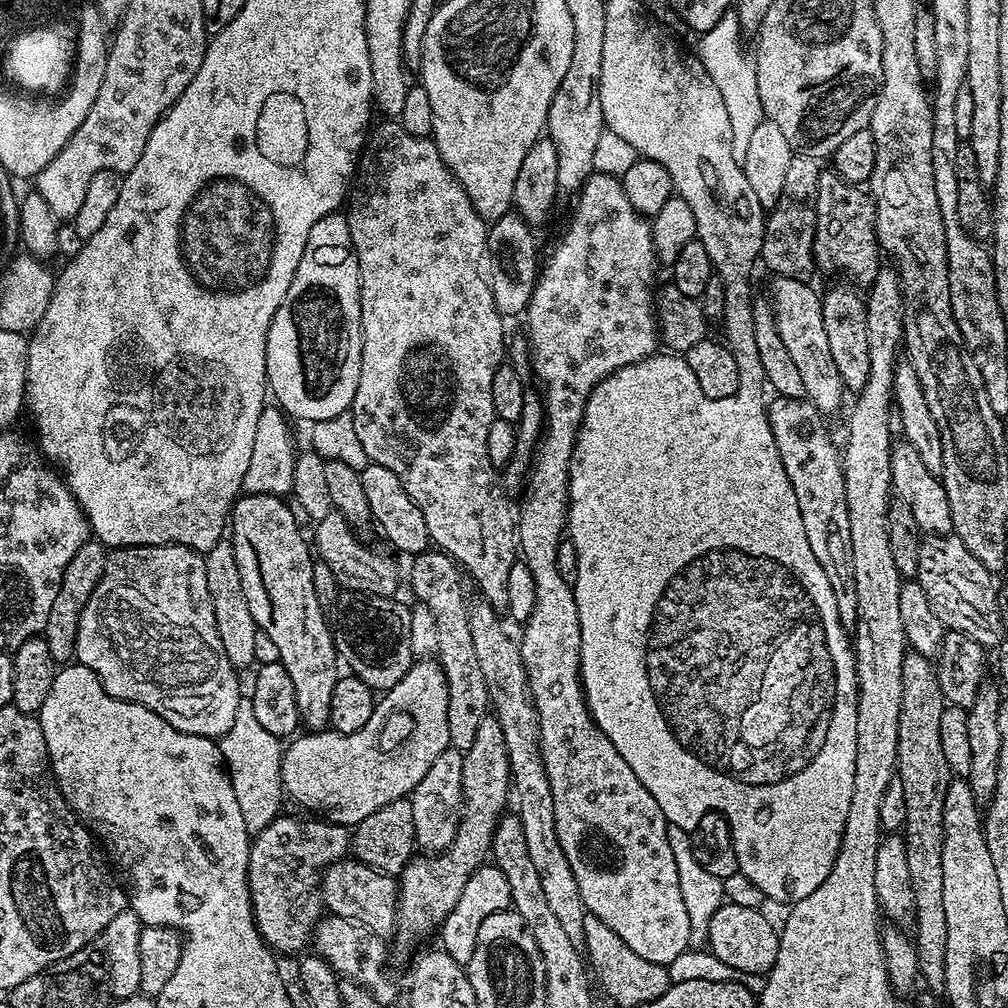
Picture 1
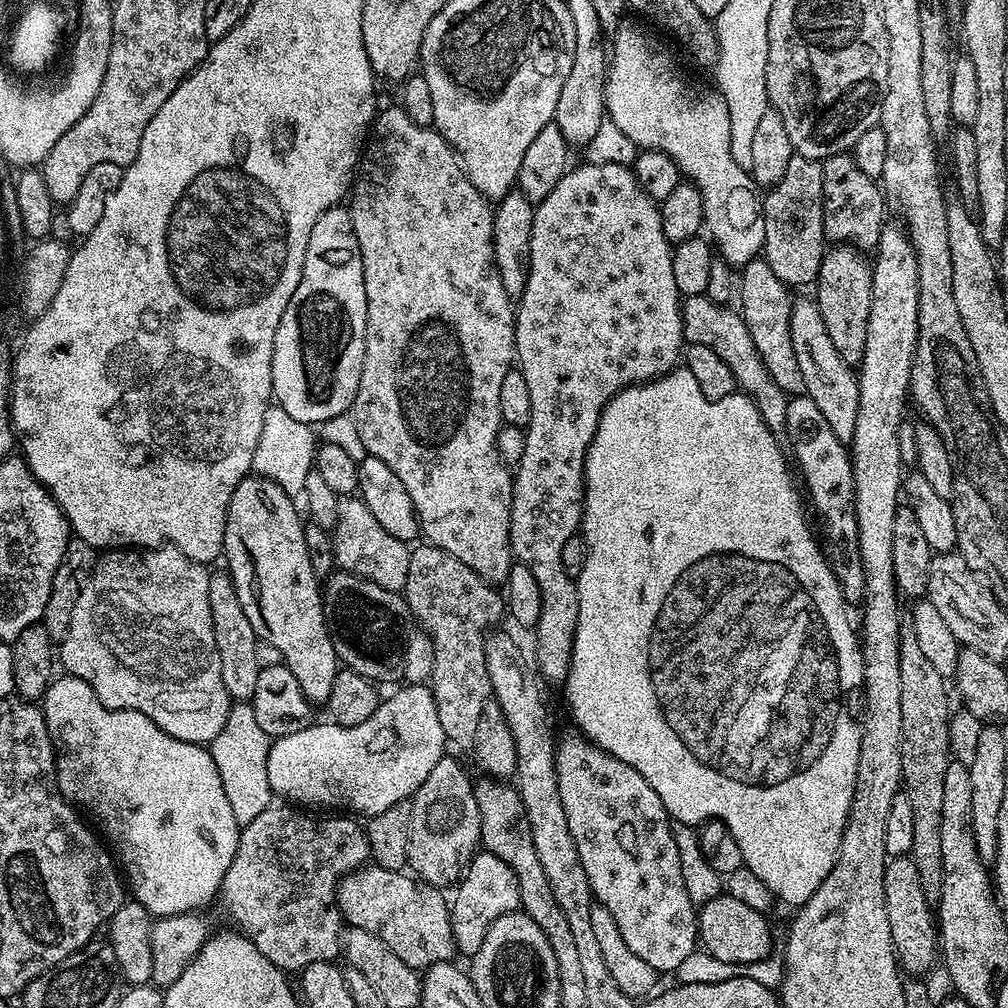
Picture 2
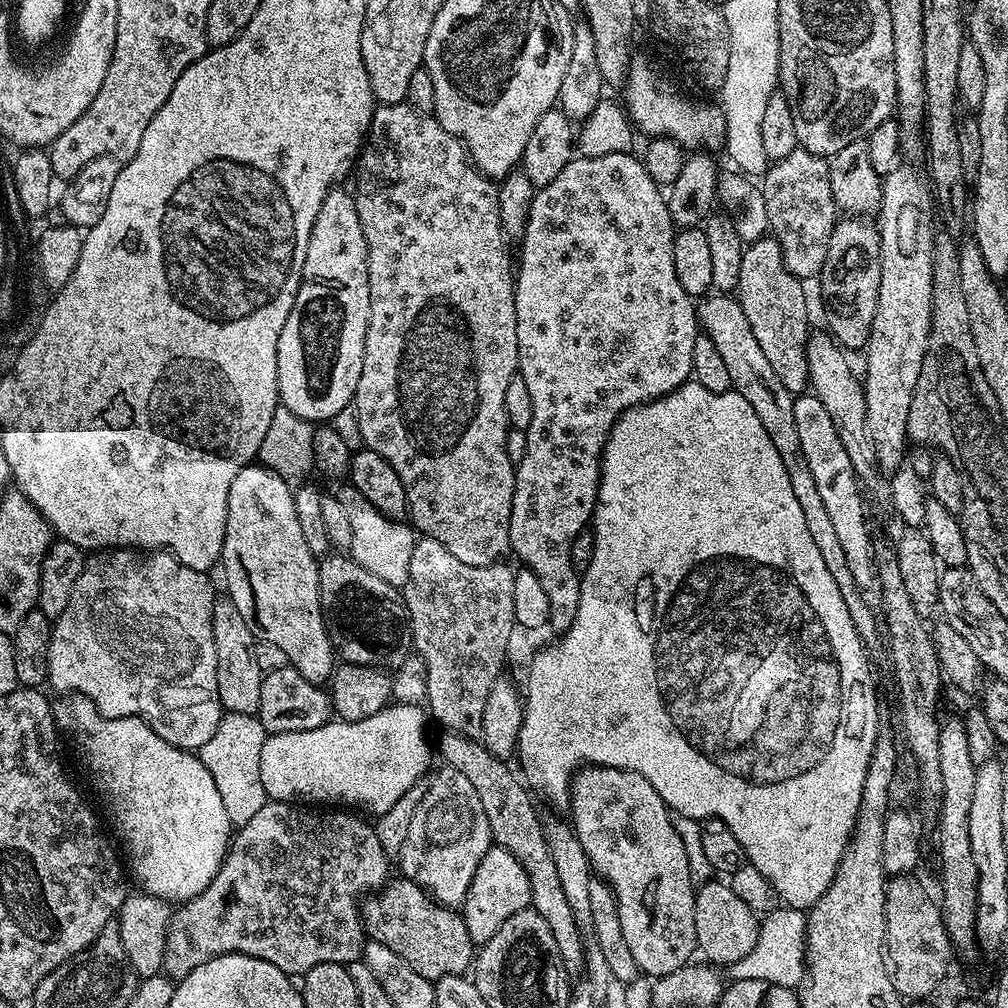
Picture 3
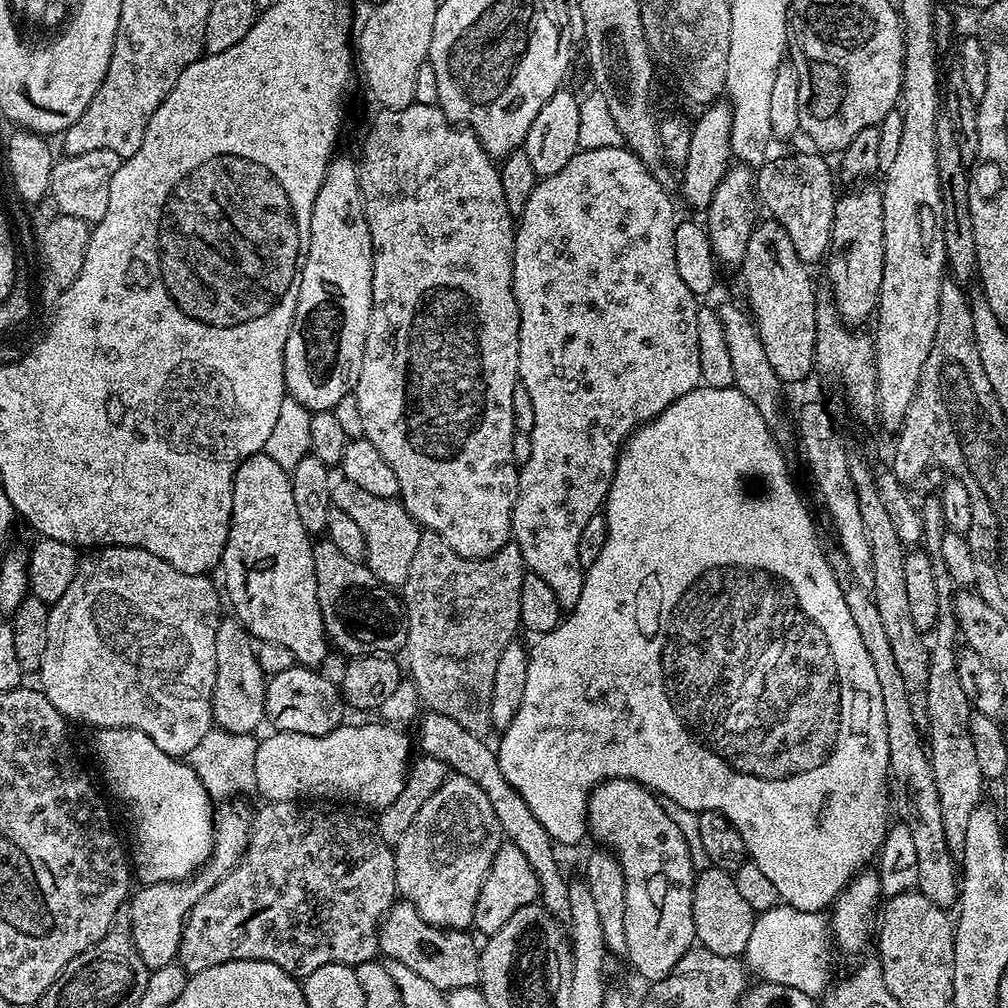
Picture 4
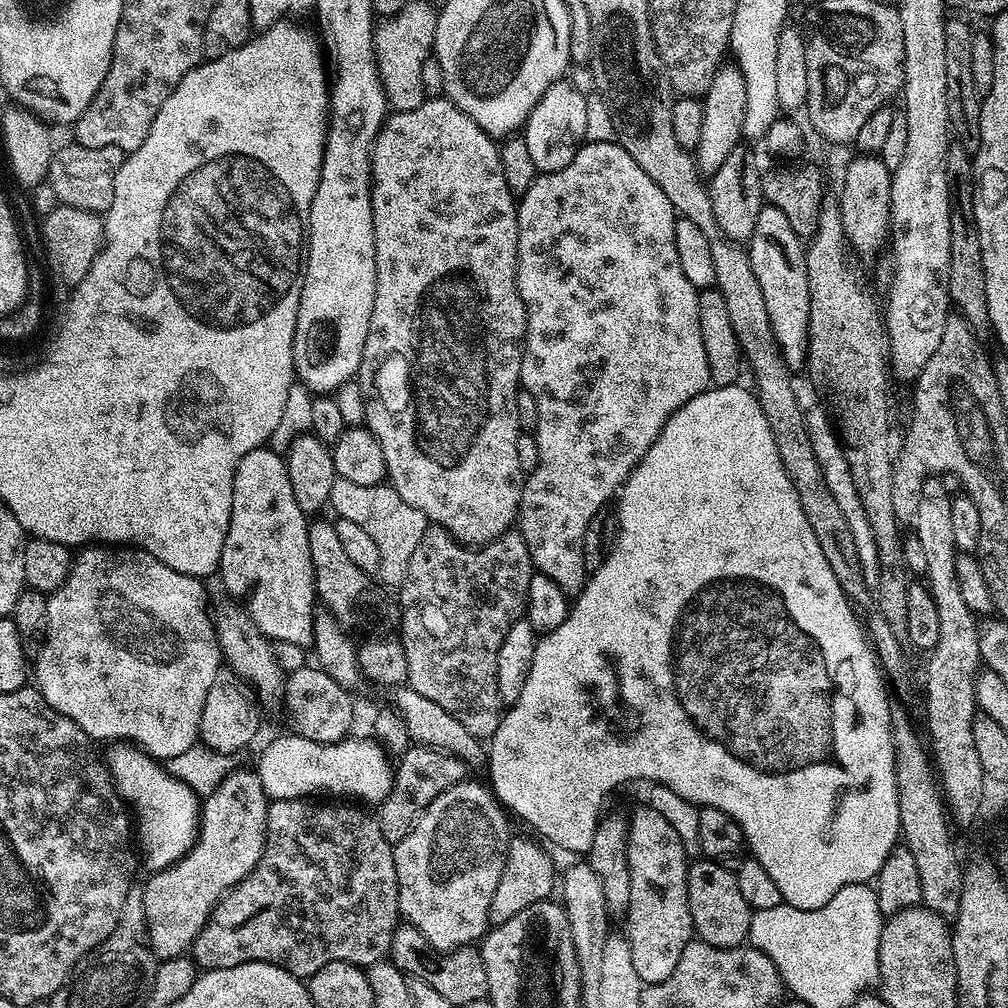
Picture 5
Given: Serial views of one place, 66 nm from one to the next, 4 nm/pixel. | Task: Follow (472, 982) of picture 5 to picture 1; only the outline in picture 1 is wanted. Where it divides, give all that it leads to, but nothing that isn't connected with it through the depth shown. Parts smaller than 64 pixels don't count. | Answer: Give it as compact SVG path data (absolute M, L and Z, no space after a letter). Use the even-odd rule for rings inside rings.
M355 858L336 860L329 864L320 878L320 898L323 907L331 915L358 920L362 926L381 938L387 937L387 932L391 933L396 927L397 891L398 884L393 877Z

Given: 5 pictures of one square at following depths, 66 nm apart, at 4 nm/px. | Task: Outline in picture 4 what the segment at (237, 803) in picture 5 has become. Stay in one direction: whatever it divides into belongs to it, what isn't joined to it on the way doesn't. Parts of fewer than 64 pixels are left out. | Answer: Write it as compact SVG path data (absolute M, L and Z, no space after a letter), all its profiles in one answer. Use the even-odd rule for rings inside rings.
M224 802L215 809L212 852L195 876L171 884L144 884L131 893L127 910L130 914L132 941L138 950L138 958L142 958L149 970L173 963L179 957L184 920L190 910L223 876L230 874L230 870L234 870L234 866L243 858L248 845L250 820L247 806L234 803L238 802Z

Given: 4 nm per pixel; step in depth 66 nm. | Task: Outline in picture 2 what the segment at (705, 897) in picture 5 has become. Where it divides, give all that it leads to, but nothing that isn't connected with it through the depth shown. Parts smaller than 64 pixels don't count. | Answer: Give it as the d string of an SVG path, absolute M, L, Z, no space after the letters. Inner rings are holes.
M721 894L698 908L698 940L720 966L726 964L753 964L769 959L772 952L772 928L768 916L751 909L738 898Z

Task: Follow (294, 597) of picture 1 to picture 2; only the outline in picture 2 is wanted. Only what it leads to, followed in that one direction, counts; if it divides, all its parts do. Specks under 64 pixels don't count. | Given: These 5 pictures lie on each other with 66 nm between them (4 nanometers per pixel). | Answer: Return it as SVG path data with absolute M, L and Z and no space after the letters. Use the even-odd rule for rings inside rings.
M255 474L245 476L230 498L222 556L225 561L228 559L226 571L232 577L242 610L246 610L246 618L250 618L250 626L254 626L257 637L278 649L281 661L290 674L298 678L298 686L302 686L302 694L306 694L308 701L313 706L324 706L330 698L330 689L334 687L338 661L328 624L324 621L322 584L317 580L307 554L305 525L300 522L292 504L295 504L293 497L286 495L280 485Z

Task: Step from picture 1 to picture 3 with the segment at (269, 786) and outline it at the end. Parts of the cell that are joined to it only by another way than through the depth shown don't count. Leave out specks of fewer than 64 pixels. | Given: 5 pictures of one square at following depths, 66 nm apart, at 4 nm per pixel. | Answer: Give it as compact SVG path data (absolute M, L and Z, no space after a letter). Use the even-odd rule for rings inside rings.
M237 712L225 713L221 717L218 730L211 736L209 742L198 749L200 761L211 772L222 802L226 807L227 816L235 827L240 827L254 818L262 806L268 803L265 787L262 786L261 756L268 733L262 726L259 717Z

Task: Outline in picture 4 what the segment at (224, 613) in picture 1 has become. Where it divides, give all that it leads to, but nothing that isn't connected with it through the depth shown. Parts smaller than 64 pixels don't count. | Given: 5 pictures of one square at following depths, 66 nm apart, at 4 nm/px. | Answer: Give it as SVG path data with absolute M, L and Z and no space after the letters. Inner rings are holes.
M225 615L220 625L216 627L216 673L212 691L212 718L215 727L228 732L255 733L256 727L265 723L265 702L266 677L262 666L258 666L253 637L249 636L247 628L236 619L235 615Z

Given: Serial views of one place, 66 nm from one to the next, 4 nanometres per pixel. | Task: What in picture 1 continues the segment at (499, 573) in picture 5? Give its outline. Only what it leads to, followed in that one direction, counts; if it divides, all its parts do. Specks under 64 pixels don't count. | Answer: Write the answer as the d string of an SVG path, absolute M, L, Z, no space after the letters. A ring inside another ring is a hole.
M429 550L411 557L412 569L406 576L412 579L412 592L419 603L425 604L434 614L438 625L438 650L436 656L444 671L448 687L448 709L443 727L448 731L447 743L464 753L474 746L474 737L482 718L489 715L490 701L486 678L478 666L478 654L474 651L474 638L470 635L468 621L469 601L464 601L464 584L460 581L461 569L455 560L443 550Z

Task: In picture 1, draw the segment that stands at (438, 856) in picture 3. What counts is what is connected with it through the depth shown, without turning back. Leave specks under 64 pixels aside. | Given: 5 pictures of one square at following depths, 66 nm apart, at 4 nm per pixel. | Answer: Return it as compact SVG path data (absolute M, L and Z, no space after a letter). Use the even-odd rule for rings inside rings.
M451 746L445 749L445 752L444 749L437 751L430 770L426 770L426 778L422 778L422 782L418 782L418 786L410 794L417 845L432 854L447 850L454 842L464 806L462 786L464 753Z

